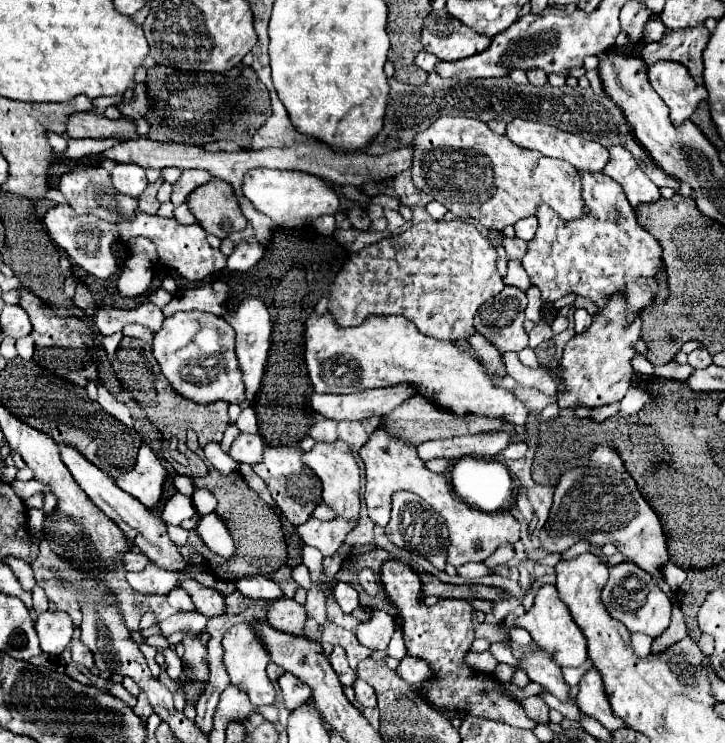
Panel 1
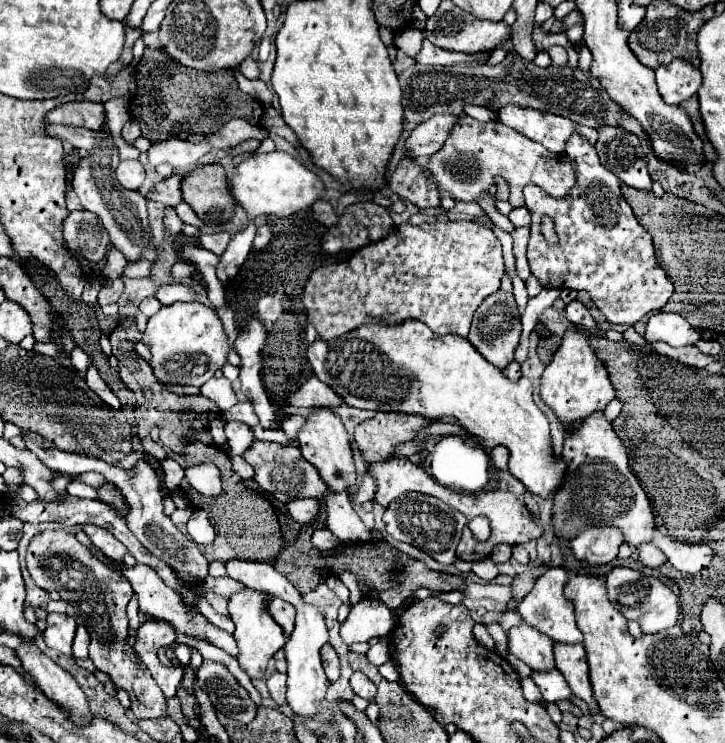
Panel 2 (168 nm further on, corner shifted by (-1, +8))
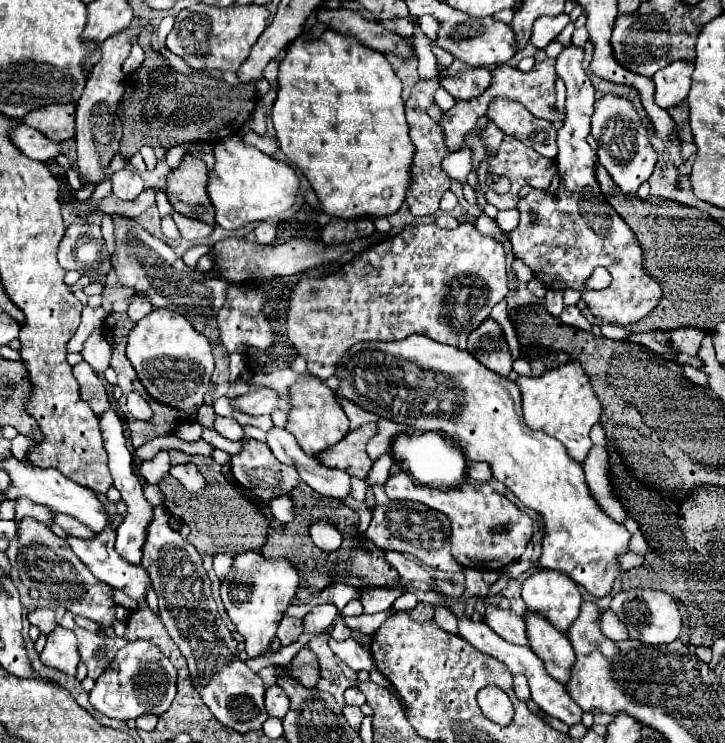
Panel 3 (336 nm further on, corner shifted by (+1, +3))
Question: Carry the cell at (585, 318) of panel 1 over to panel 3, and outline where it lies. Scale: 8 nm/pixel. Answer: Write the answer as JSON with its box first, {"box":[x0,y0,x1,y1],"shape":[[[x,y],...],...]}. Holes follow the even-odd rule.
{"box":[560,306,592,330],"shape":[[[564,306],[562,314],[560,314],[560,320],[566,322],[568,326],[574,326],[574,328],[580,328],[580,330],[590,330],[592,324],[580,314],[580,310],[576,306]]]}

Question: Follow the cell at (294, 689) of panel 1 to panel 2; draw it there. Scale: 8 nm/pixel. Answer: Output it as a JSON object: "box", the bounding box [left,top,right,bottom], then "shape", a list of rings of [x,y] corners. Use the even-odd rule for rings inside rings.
{"box":[266,671,286,705],"shape":[[[276,671],[266,683],[268,683],[268,691],[270,691],[272,699],[278,705],[286,705],[286,675]]]}

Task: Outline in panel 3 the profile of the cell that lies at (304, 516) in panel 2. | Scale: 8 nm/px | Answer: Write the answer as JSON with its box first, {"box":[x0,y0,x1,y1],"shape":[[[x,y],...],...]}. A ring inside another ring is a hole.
{"box":[270,496,294,524],"shape":[[[280,496],[280,498],[274,498],[270,502],[270,510],[272,510],[272,516],[276,520],[280,520],[282,524],[288,524],[292,522],[294,518],[294,506],[292,506],[292,500],[288,496]]]}

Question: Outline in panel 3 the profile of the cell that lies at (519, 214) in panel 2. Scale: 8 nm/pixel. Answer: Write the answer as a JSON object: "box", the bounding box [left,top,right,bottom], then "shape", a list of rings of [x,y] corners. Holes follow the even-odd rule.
{"box":[494,210,518,232],"shape":[[[504,210],[504,212],[498,212],[494,222],[500,226],[500,230],[504,232],[512,232],[516,226],[518,226],[518,210]]]}

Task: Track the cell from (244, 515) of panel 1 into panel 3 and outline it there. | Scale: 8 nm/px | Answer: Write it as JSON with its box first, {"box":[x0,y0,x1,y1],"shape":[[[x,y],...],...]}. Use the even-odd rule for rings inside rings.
{"box":[158,452,270,556],"shape":[[[170,452],[172,464],[192,462],[206,478],[206,488],[200,492],[188,492],[175,478],[166,476],[158,486],[165,496],[165,506],[168,512],[180,518],[190,526],[188,542],[204,556],[204,554],[228,554],[236,556],[244,550],[258,552],[266,540],[266,532],[270,528],[268,518],[248,500],[244,498],[224,476],[222,466],[216,464],[210,456],[186,456],[180,452]]]}

